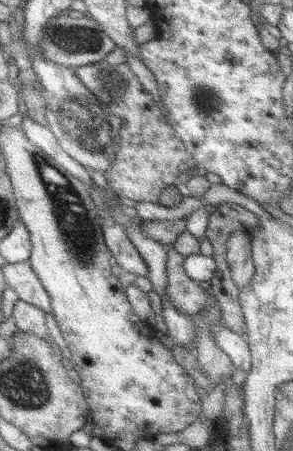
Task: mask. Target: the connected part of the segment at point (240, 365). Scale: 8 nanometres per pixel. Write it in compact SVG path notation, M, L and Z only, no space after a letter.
M215 323L211 325L214 343L230 358L235 371L243 371L243 375L250 369L251 357L245 338L232 333L226 326Z

